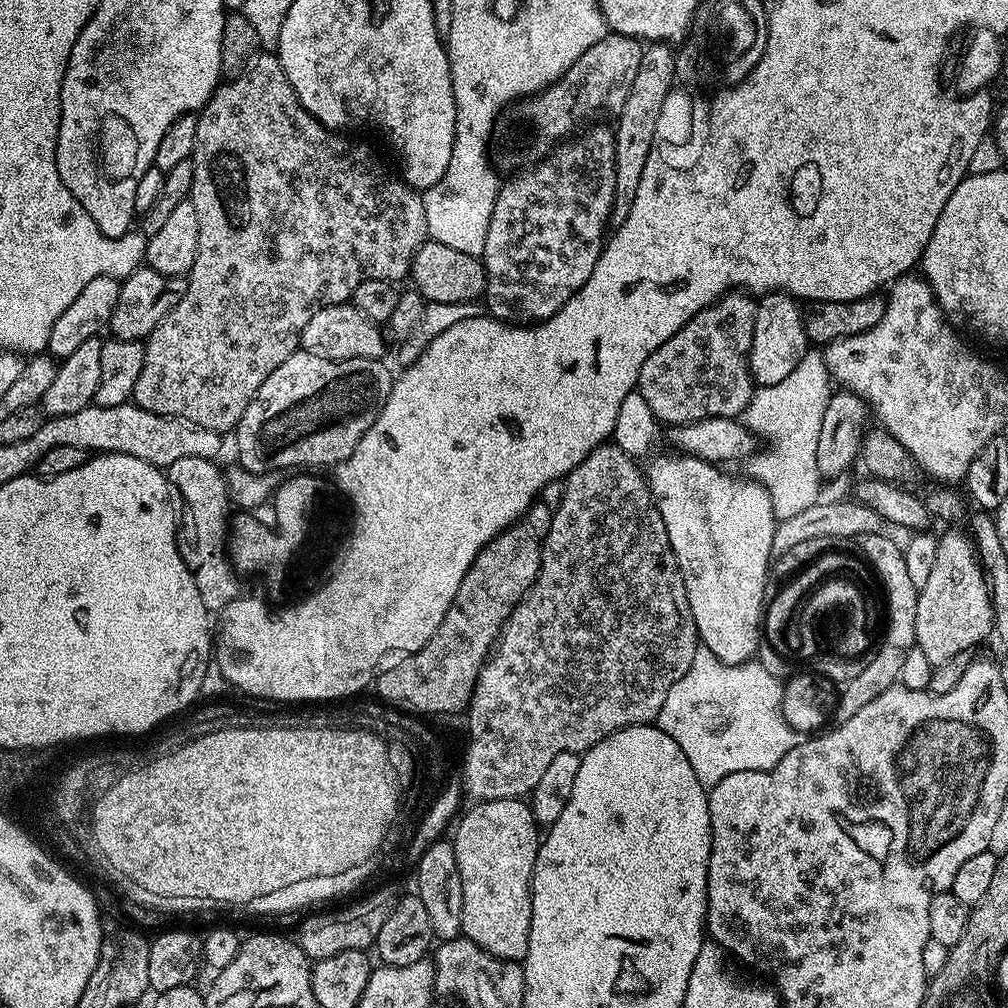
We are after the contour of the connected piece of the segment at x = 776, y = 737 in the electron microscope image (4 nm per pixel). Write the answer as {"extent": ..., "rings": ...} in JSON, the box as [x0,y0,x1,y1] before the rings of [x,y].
{"extent":[658,645,798,789],"rings":[[[699,645],[696,649],[690,670],[670,686],[670,693],[666,694],[666,702],[662,702],[662,710],[658,727],[678,746],[682,746],[682,754],[690,762],[694,774],[698,774],[698,782],[702,782],[705,789],[714,787],[726,774],[734,774],[738,770],[770,770],[790,754],[790,750],[798,742],[798,734],[783,717],[783,690],[781,677],[770,674],[759,664],[751,660],[744,664],[722,663],[717,655],[708,647]]]}

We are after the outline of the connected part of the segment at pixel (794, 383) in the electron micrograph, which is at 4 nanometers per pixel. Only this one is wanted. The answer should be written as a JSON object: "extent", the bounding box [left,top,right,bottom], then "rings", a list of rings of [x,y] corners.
{"extent":[742,346,834,521],"rings":[[[812,346],[802,362],[798,362],[798,366],[794,366],[794,370],[790,370],[782,382],[757,387],[742,413],[745,426],[763,443],[764,440],[768,443],[768,448],[761,447],[748,457],[746,467],[747,475],[758,481],[770,494],[777,521],[814,506],[822,498],[818,434],[822,430],[822,414],[826,414],[833,391],[834,381],[828,375],[824,353],[819,347]]]}

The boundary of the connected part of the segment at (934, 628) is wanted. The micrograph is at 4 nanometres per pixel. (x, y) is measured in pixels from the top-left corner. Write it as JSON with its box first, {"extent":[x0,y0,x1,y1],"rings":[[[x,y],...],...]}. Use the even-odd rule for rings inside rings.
{"extent":[914,532,994,666],"rings":[[[948,532],[937,539],[937,554],[930,578],[918,594],[918,618],[914,618],[916,645],[933,666],[954,658],[954,654],[976,650],[994,632],[988,578],[976,557],[973,537],[964,532]]]}

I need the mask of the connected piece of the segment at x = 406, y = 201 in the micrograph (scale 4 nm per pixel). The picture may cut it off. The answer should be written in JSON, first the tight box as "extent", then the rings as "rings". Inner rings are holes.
{"extent":[131,51,429,434],"rings":[[[261,51],[240,76],[225,79],[216,93],[204,103],[196,121],[198,130],[190,157],[194,162],[194,186],[190,199],[194,202],[194,210],[198,210],[198,254],[194,258],[192,271],[186,277],[186,294],[182,294],[178,306],[174,306],[174,310],[170,310],[170,314],[166,314],[166,318],[162,318],[162,322],[158,322],[156,329],[143,341],[142,370],[138,374],[131,403],[154,414],[176,416],[206,430],[227,434],[235,429],[242,414],[246,414],[246,406],[250,406],[258,386],[262,386],[262,382],[266,382],[266,378],[270,378],[270,374],[274,374],[274,370],[278,370],[278,366],[282,366],[282,362],[286,362],[286,358],[300,348],[302,330],[306,330],[306,322],[310,322],[318,310],[349,303],[354,290],[358,290],[364,280],[382,278],[400,282],[403,276],[405,279],[412,271],[414,254],[429,239],[429,235],[423,195],[405,184],[399,175],[391,176],[384,169],[383,162],[376,160],[375,154],[366,145],[347,140],[344,137],[347,135],[339,131],[322,127],[311,112],[298,102],[296,90],[288,81],[288,73],[282,70],[280,58],[271,51]]]}

